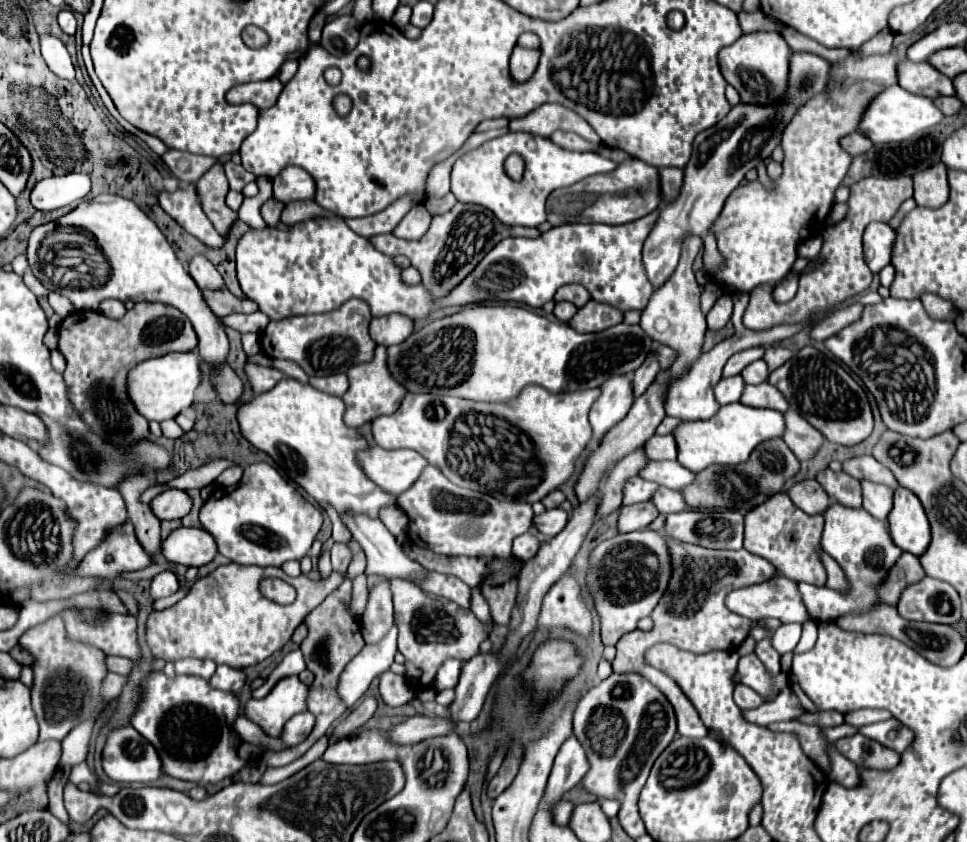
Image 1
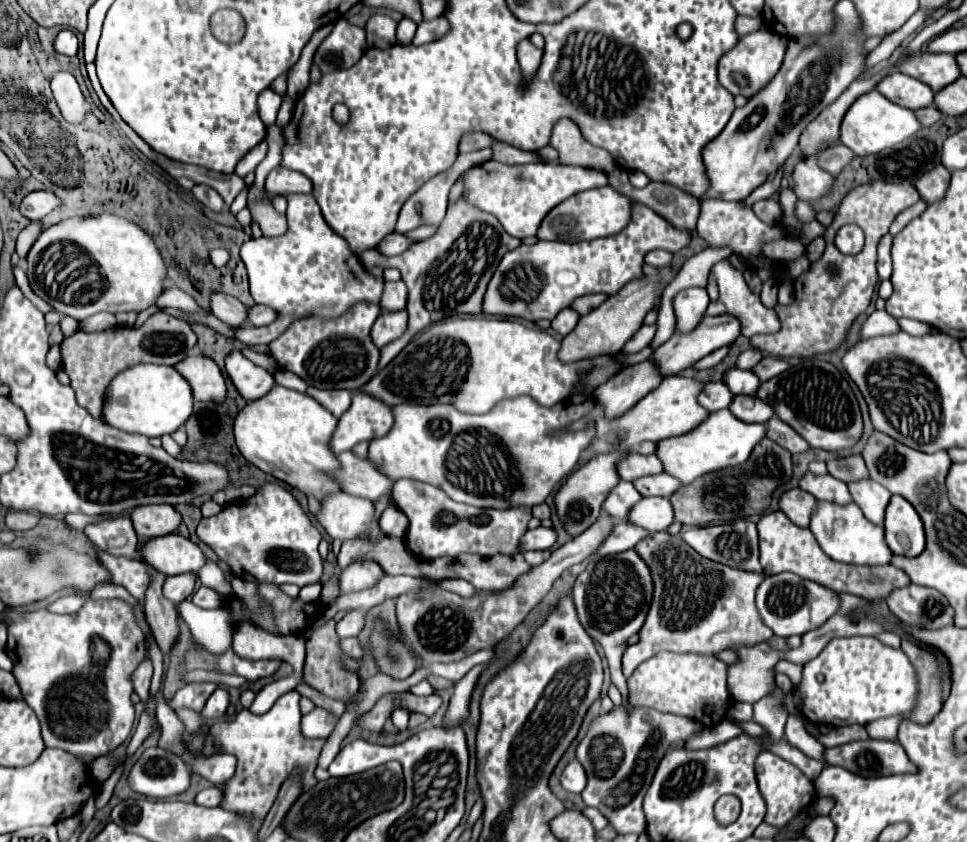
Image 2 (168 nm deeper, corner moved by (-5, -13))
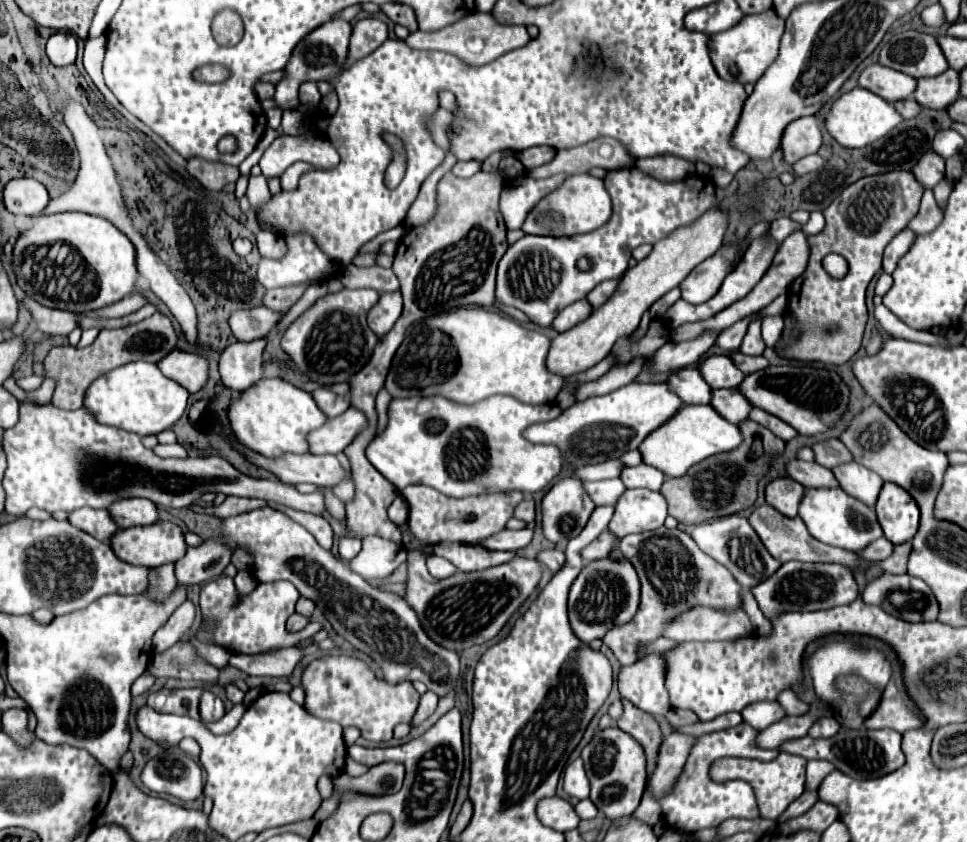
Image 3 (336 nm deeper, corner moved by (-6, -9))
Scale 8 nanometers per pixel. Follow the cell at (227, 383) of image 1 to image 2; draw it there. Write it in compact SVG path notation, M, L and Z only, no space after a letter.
M187 356L175 364L175 370L189 382L195 400L217 404L225 400L225 378L211 358Z

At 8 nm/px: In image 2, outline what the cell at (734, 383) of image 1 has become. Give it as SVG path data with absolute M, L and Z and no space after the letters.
M707 382L699 392L699 404L707 408L707 412L723 410L731 404L731 400L733 400L733 394L727 390L723 382Z

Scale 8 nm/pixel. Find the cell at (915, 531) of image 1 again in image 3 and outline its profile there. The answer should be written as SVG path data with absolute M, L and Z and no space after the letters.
M886 482L878 498L878 522L892 544L910 542L920 526L920 510L914 498L898 484Z

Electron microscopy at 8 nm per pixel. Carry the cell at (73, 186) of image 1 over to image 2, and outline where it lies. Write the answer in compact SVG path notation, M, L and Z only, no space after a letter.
M37 190L37 192L31 192L27 194L21 204L19 204L19 210L25 218L29 220L41 220L43 216L47 216L55 206L59 204L59 200L51 194L51 192L45 192L45 190Z

